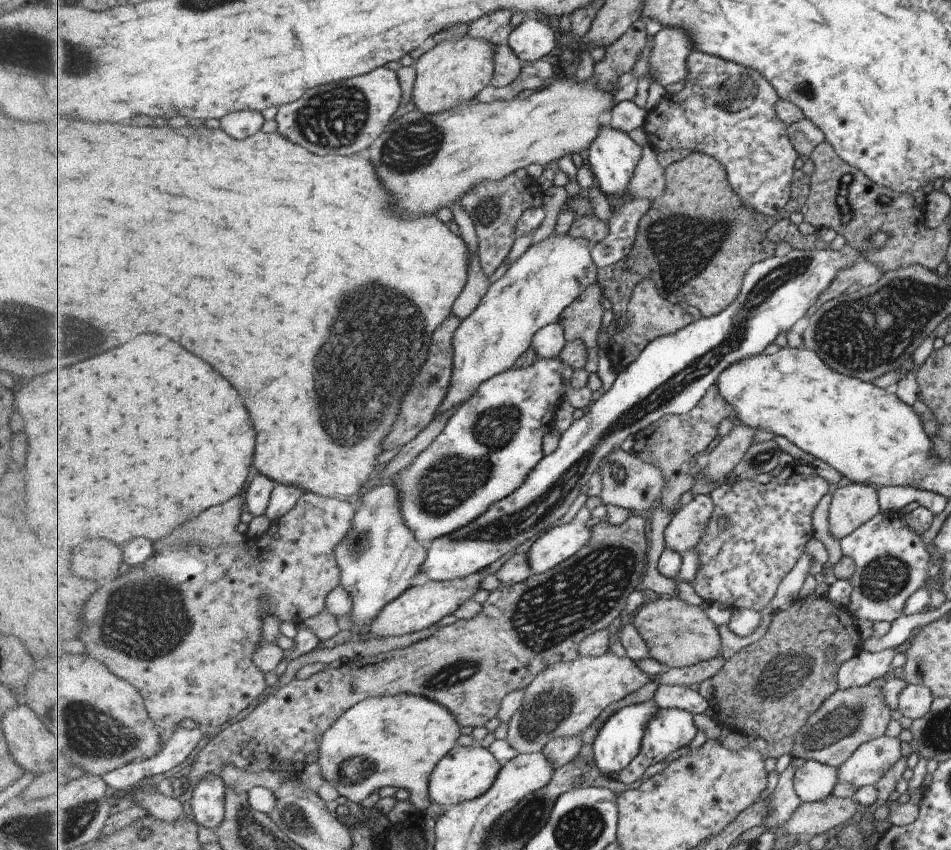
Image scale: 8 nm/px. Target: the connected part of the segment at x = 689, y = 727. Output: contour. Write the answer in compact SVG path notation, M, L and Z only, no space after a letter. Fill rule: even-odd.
M660 707L657 715L650 720L647 726L643 747L640 754L636 757L635 762L619 775L613 775L612 777L604 776L612 780L624 782L624 784L628 784L628 786L632 786L634 782L641 782L642 778L646 776L646 772L648 772L652 766L656 766L658 762L664 762L666 758L670 758L676 750L690 746L690 744L694 742L694 738L698 736L698 732L700 732L700 730L698 726L696 726L696 720L694 720L694 715L690 711L676 707Z

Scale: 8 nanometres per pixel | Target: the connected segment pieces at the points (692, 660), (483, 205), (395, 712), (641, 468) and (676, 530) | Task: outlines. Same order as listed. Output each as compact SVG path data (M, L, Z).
M676 596L654 598L642 604L636 611L634 624L638 627L650 646L651 658L669 667L671 672L710 660L721 655L722 636L718 625L710 620L706 610L688 604Z
M512 175L503 181L485 181L461 201L461 206L476 223L480 241L481 263L488 276L494 276L496 270L506 262L514 248L515 228L520 217L532 207L544 206L544 190L536 179L520 178Z
M400 693L372 697L358 703L327 732L319 760L326 782L337 784L341 798L350 803L364 802L370 794L385 794L393 789L405 788L411 792L410 800L418 810L428 810L433 798L430 792L431 776L436 767L454 752L462 736L463 724L440 701L417 693Z
M621 447L613 450L602 462L603 499L605 504L614 504L630 508L631 513L640 513L647 516L655 512L654 500L664 500L663 492L666 476L659 466L647 463L635 452L622 450Z
M698 495L682 507L673 518L666 533L667 546L687 553L703 542L715 516L715 500L708 495Z

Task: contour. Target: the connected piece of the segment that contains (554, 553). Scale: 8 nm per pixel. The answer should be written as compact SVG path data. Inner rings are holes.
M584 506L570 523L552 528L533 543L527 555L535 574L551 571L578 554L579 550L589 544L593 535L594 522L597 521L592 517L592 510Z

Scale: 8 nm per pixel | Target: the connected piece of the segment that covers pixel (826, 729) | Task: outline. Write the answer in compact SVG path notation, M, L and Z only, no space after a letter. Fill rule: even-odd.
M890 668L888 674L871 680L864 686L857 686L847 689L834 691L816 709L812 718L808 720L804 728L796 734L799 738L795 748L790 752L792 758L800 756L806 760L816 759L827 765L839 767L846 762L854 751L866 741L874 741L877 737L884 735L886 726L892 720L892 709L888 706L883 695L883 686L892 679L893 670ZM818 716L825 716L820 722L816 723ZM821 735L819 741L816 736Z

